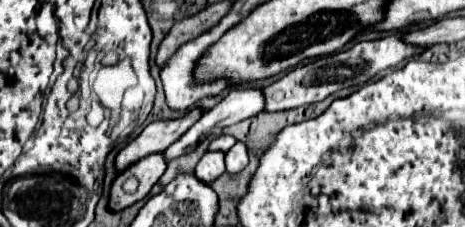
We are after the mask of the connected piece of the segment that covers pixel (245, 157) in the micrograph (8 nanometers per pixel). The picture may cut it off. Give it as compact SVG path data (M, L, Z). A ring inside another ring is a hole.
M235 142L235 146L225 154L225 164L227 164L227 172L241 172L247 164L249 164L249 154L247 154L247 146L241 142Z

